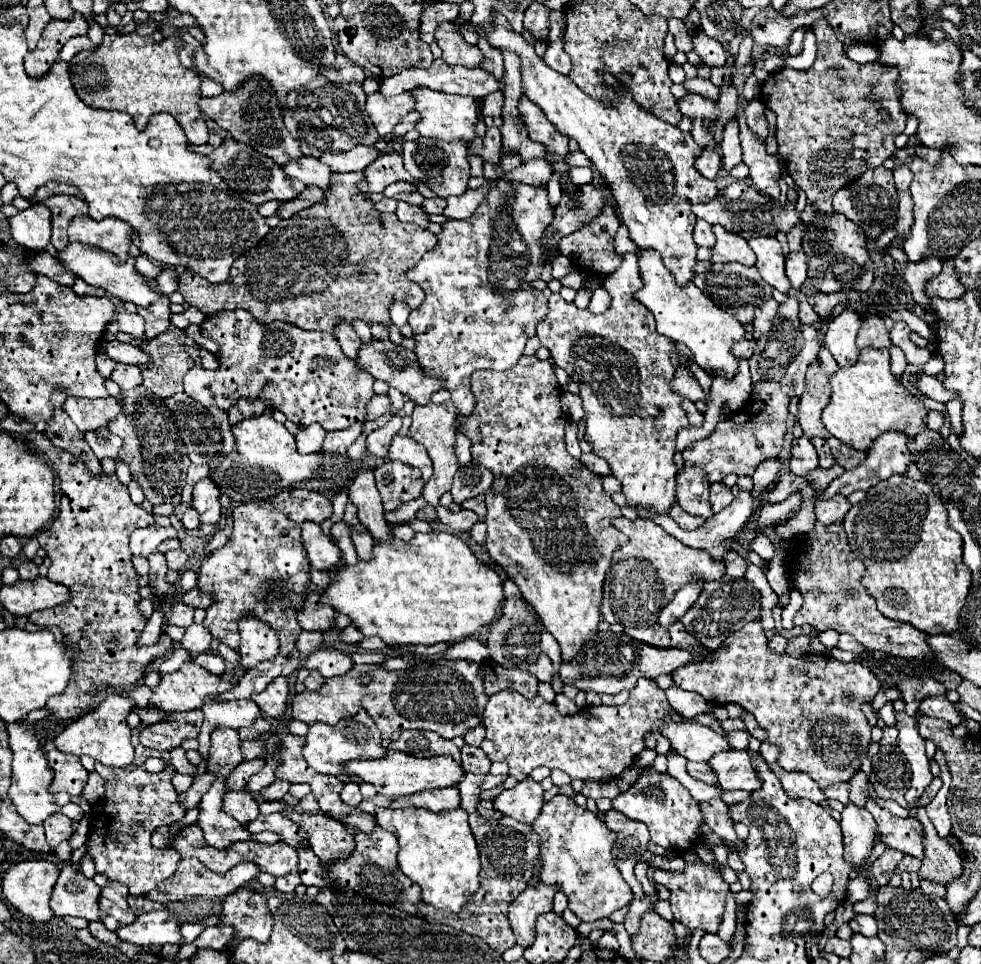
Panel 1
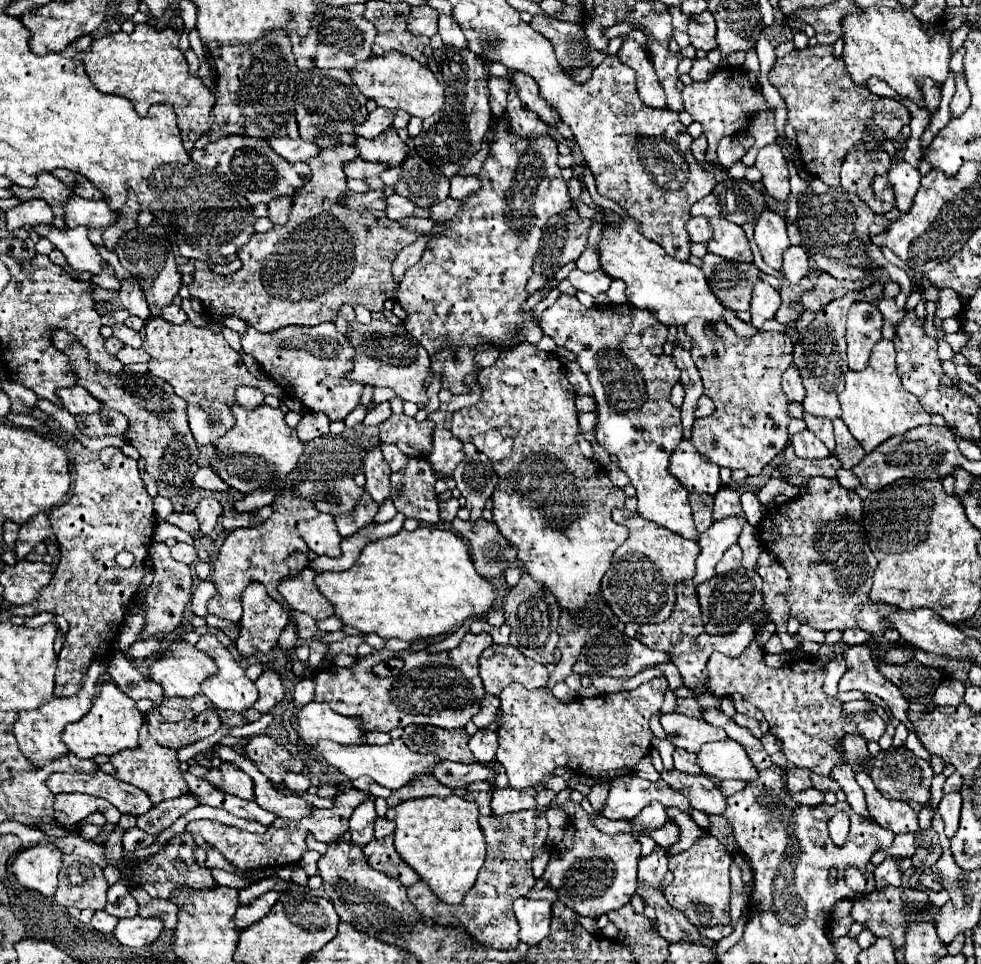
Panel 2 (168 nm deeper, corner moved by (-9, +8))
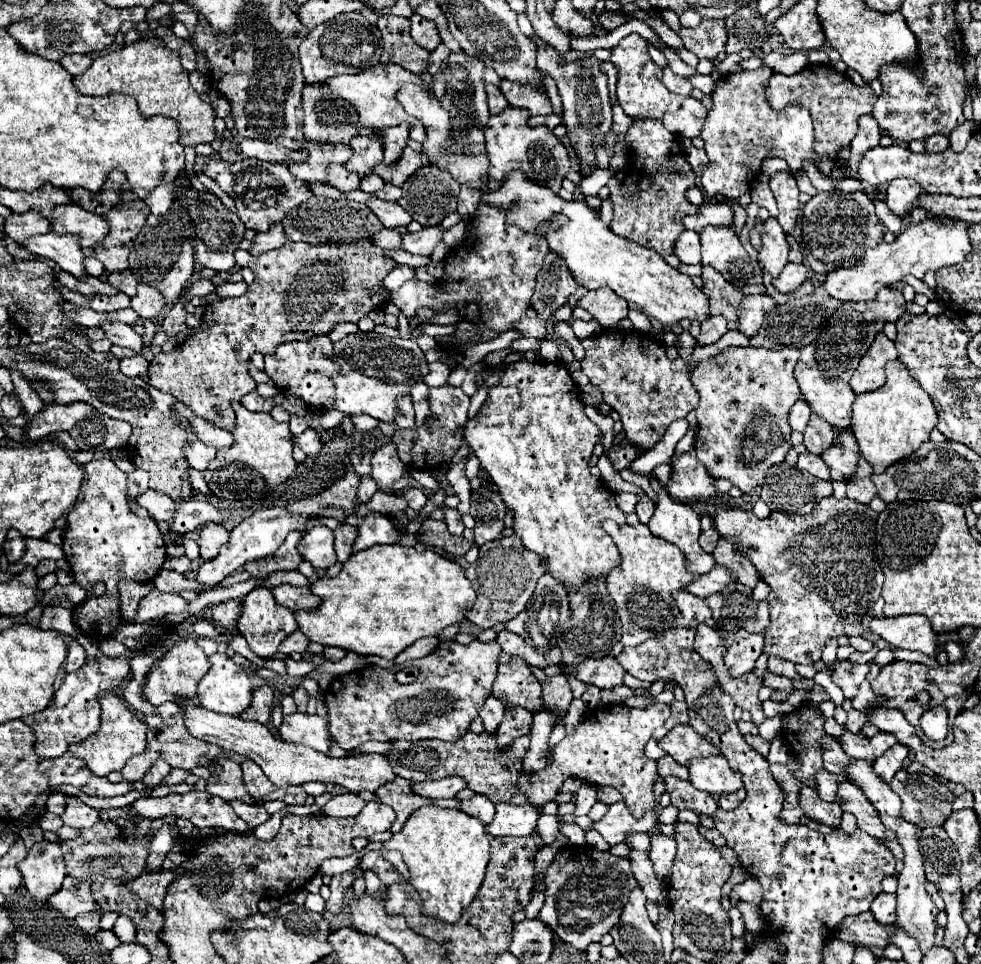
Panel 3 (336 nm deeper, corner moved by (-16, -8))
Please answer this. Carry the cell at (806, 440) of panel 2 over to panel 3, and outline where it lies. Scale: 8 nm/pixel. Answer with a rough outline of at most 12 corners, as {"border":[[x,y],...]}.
{"border":[[802,452],[798,468],[828,480],[830,468],[820,456]]}

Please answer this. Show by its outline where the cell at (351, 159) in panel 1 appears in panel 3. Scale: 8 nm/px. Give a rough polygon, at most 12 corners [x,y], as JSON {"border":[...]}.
{"border":[[410,146],[394,164],[378,164],[386,184],[402,186],[404,180],[422,168],[422,154]]}

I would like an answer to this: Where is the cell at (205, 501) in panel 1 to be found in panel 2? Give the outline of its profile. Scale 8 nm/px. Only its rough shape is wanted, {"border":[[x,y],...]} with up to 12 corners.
{"border":[[203,498],[193,510],[199,536],[215,530],[223,508],[213,498]]}

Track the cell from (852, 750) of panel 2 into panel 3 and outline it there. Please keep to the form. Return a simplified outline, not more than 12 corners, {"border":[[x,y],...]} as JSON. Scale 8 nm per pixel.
{"border":[[852,732],[840,736],[848,756],[874,762],[898,740],[880,732],[862,738]]}

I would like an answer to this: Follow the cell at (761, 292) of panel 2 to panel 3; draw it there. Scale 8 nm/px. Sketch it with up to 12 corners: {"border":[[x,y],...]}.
{"border":[[746,296],[740,332],[754,336],[776,306],[768,296]]}

